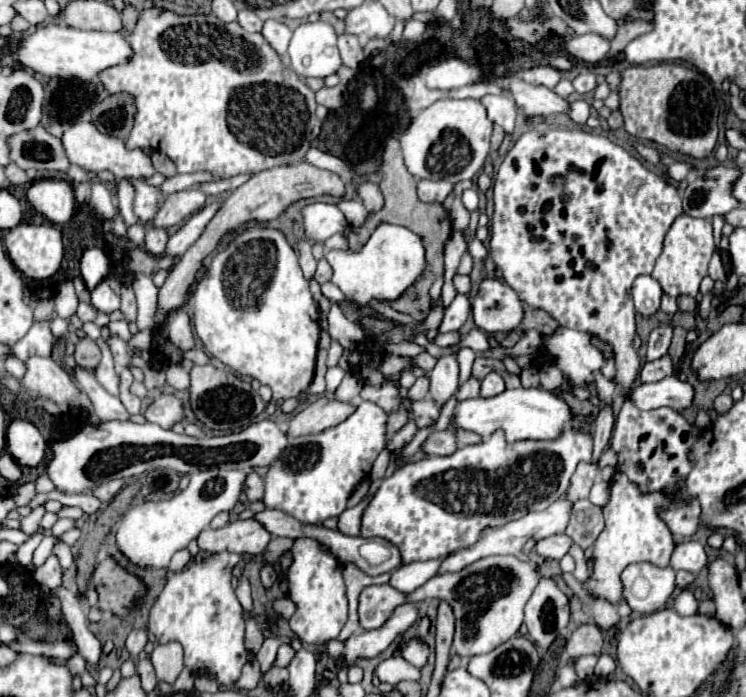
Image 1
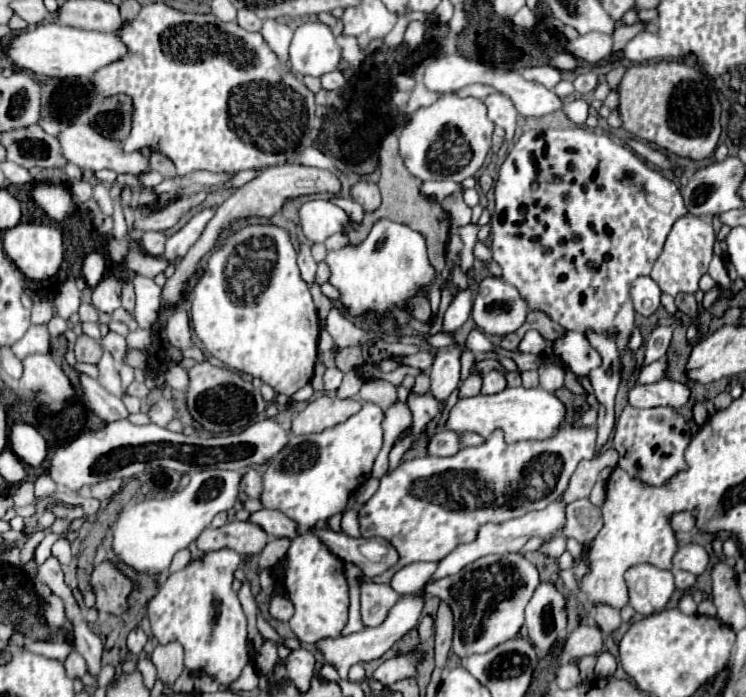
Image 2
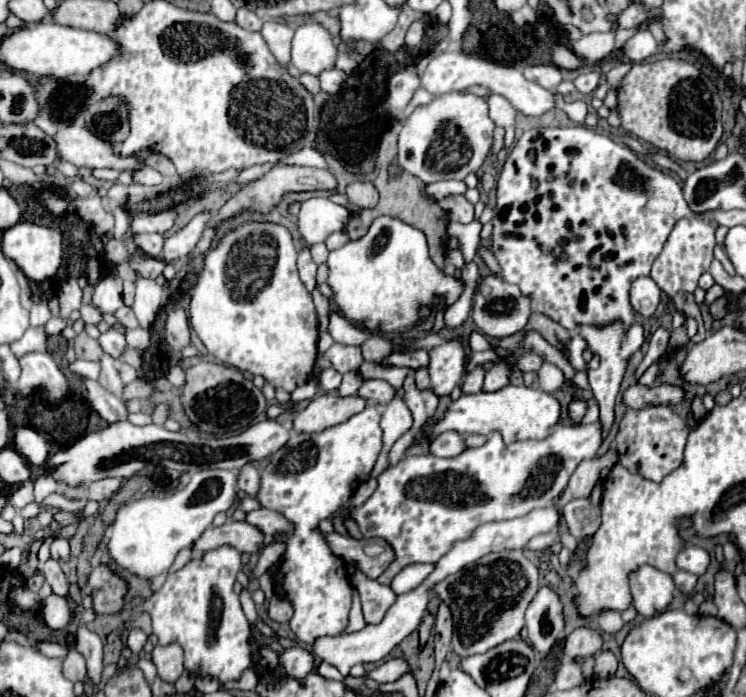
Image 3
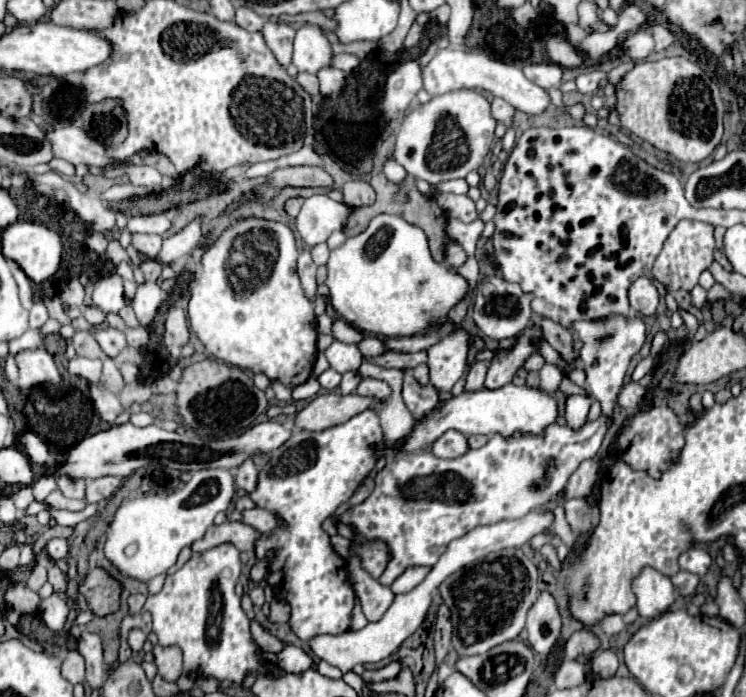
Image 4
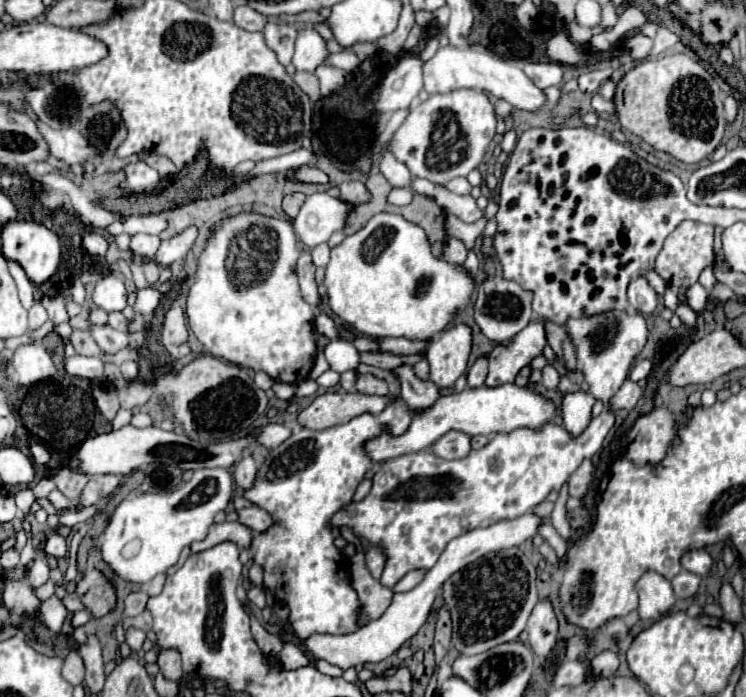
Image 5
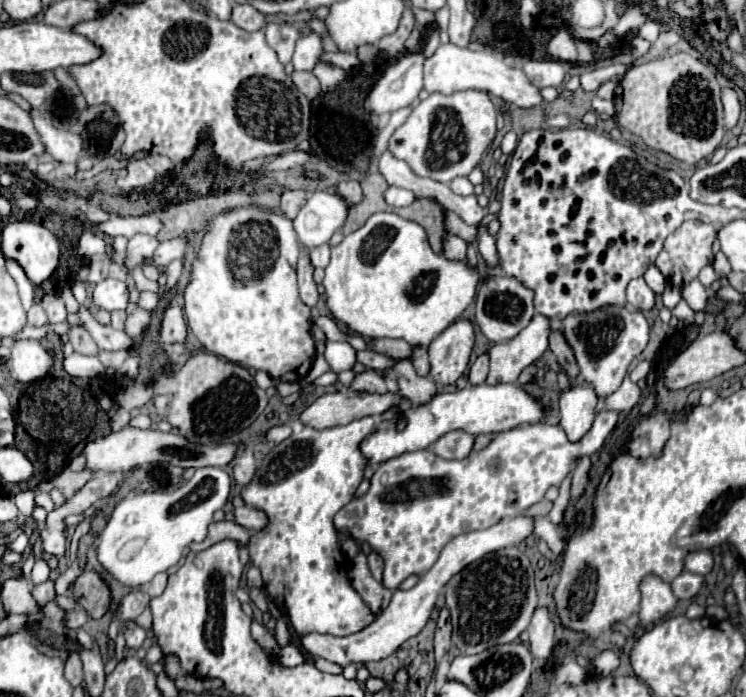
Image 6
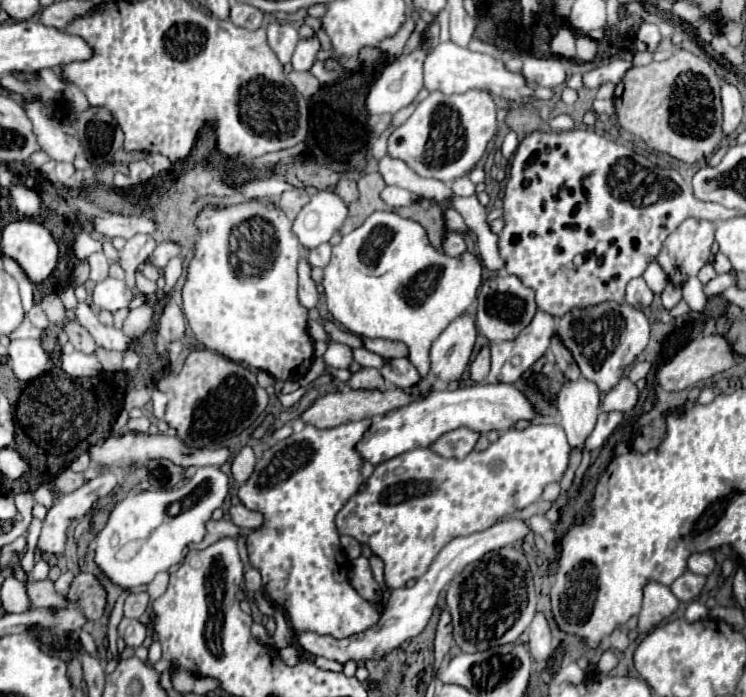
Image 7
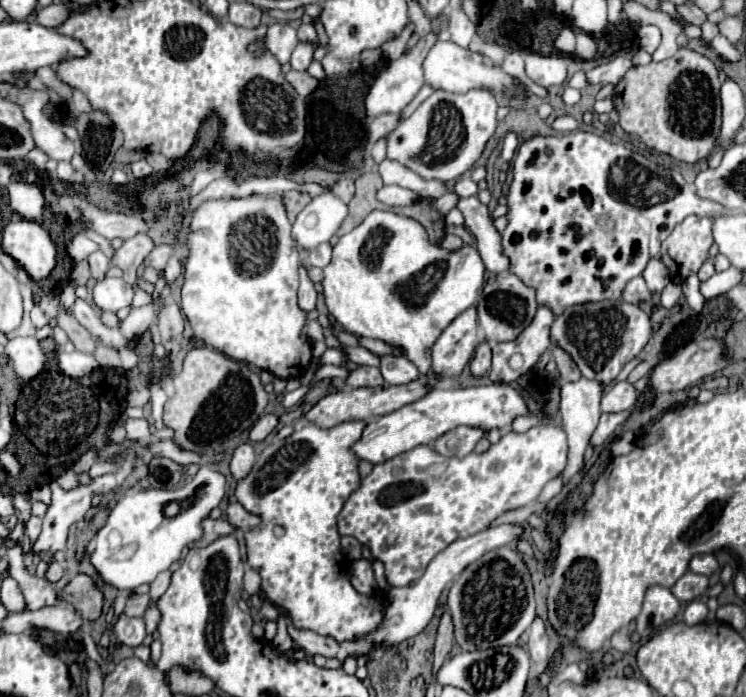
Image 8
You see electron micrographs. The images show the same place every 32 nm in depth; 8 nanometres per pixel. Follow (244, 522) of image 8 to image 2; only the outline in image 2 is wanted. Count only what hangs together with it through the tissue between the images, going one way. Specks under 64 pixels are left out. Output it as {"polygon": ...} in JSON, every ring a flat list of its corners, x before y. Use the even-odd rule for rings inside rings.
{"polygon":[[258,510,258,512,252,512,250,518,248,518,252,524,258,524,266,534,268,538,294,538,296,536,296,522,286,518,282,512,278,510]]}

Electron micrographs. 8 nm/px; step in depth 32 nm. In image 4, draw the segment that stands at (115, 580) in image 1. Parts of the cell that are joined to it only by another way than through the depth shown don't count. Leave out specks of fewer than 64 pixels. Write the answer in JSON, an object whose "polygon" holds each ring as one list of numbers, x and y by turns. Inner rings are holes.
{"polygon":[[94,568,80,582,78,594,88,602,94,616,106,616,118,610,120,584,110,578,102,568]]}

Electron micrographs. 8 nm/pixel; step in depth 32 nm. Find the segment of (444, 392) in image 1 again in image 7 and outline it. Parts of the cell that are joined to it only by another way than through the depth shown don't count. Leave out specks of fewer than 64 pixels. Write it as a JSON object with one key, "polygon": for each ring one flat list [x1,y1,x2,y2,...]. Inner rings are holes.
{"polygon":[[466,312,458,316,430,348,432,376,438,380,458,380,470,362,476,338,478,330,474,324,474,314]]}

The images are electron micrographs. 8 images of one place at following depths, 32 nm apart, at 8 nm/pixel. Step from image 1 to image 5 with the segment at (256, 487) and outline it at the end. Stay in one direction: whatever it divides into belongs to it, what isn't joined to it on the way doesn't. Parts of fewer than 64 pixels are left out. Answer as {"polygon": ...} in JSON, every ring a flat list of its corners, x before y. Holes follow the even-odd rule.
{"polygon":[[242,456,242,460,238,460,238,464,234,464,234,480,240,488,250,488,256,476,256,462,252,456]]}

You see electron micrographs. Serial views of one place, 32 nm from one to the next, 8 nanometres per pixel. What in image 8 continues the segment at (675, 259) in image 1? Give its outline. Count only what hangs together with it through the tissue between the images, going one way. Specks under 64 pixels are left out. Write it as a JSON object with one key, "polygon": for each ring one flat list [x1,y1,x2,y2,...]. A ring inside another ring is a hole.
{"polygon":[[688,216,686,220,682,220,672,234,662,242,662,252,660,252,660,260,666,264,670,276,674,282,682,282,686,280,688,274,698,272,698,268,702,266,702,262,708,258,708,248,712,246,712,220,710,218,698,218,698,216]]}

